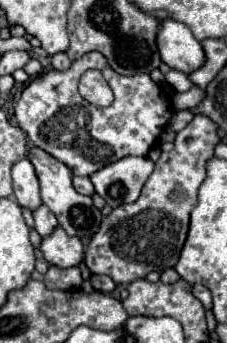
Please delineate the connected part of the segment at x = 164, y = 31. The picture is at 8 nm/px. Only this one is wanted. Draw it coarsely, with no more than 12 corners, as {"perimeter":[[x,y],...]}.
{"perimeter":[[162,20],[158,50],[164,64],[184,74],[206,62],[190,28]]}

